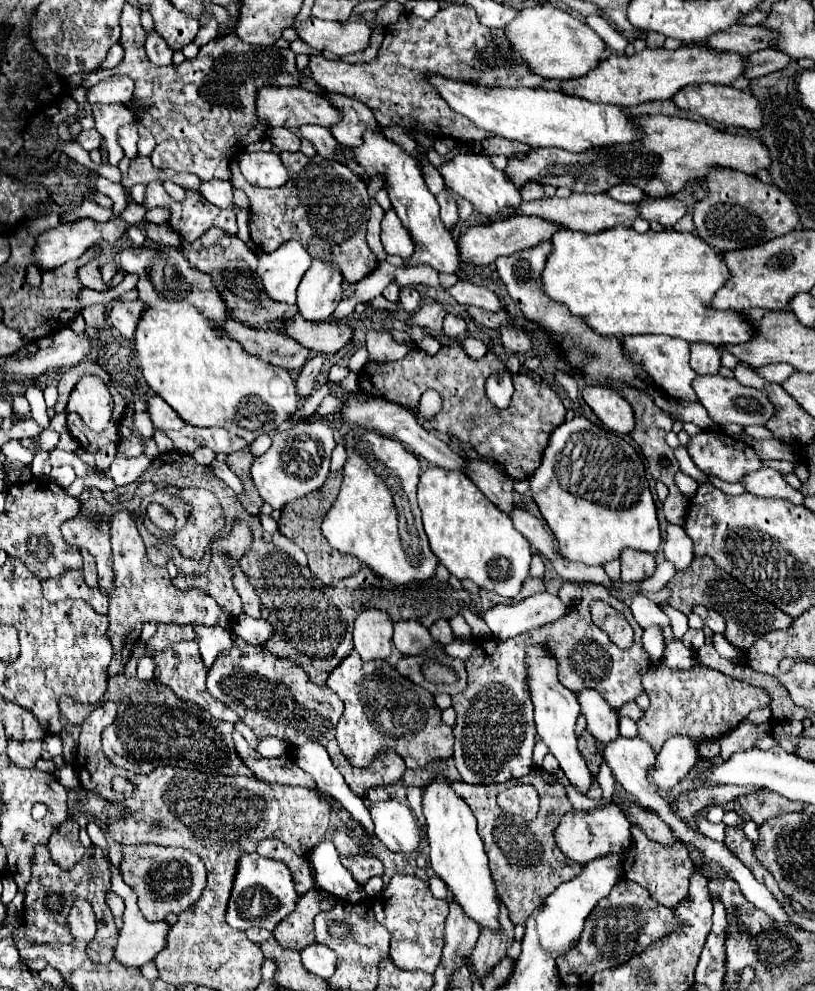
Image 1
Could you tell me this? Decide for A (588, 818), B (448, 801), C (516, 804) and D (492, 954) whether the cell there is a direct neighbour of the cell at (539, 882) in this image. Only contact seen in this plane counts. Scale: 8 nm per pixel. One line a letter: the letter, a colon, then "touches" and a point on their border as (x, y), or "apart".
A: touches (555, 839)
B: touches (480, 837)
C: touches (512, 814)
D: touches (508, 914)

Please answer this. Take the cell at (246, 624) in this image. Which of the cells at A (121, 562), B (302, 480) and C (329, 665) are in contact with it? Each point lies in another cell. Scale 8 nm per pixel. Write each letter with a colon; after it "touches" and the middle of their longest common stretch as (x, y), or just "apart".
A: touches (235, 631)
B: apart
C: touches (272, 631)

